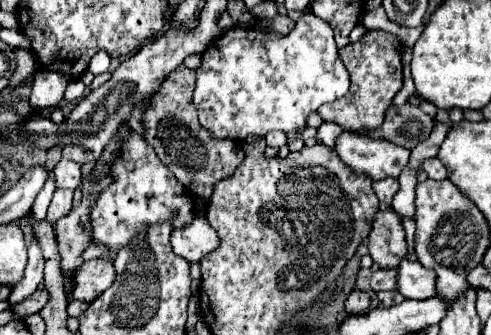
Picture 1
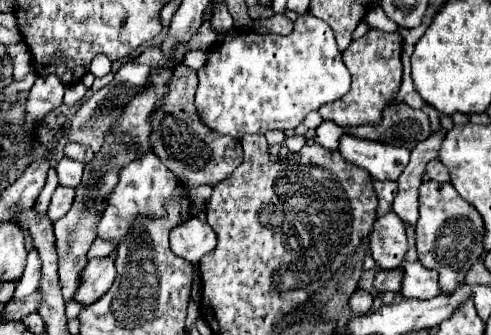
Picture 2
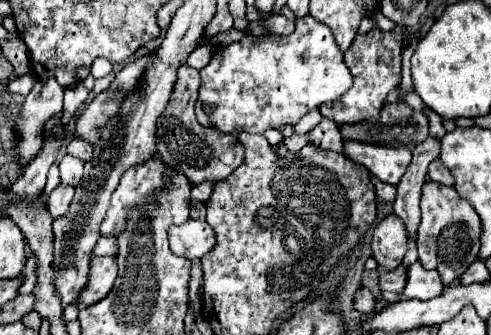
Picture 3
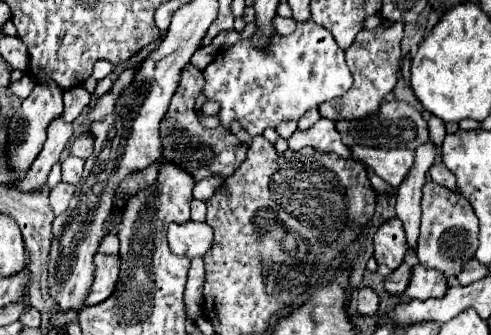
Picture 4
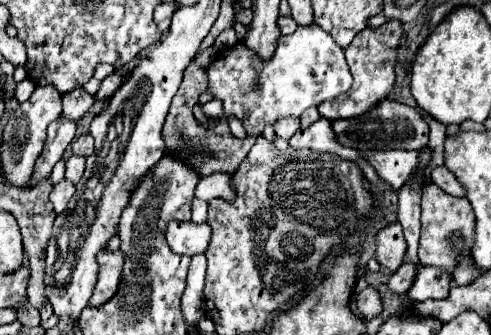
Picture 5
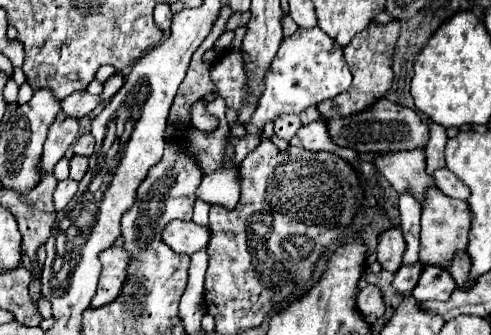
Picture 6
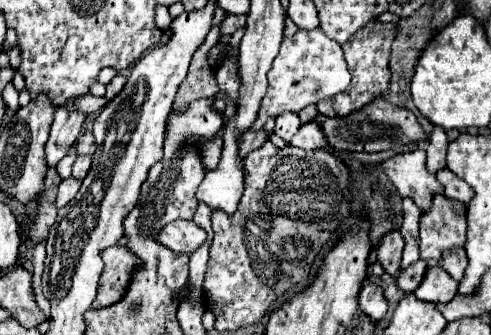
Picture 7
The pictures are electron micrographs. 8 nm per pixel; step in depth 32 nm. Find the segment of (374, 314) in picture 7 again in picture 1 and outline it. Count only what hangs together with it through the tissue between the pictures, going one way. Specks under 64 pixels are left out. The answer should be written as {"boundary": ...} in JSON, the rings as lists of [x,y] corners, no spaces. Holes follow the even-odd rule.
{"boundary":[[[354,290],[348,300],[346,300],[346,310],[352,314],[364,314],[370,310],[370,296],[368,292],[362,290]]]}

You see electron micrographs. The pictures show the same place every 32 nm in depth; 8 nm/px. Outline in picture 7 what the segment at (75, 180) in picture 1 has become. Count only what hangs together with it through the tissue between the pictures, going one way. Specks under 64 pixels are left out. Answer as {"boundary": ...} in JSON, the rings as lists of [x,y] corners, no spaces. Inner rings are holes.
{"boundary":[[[78,156],[76,164],[74,164],[74,168],[72,168],[72,176],[76,176],[76,178],[82,180],[82,178],[88,174],[90,164],[92,164],[92,156]]]}

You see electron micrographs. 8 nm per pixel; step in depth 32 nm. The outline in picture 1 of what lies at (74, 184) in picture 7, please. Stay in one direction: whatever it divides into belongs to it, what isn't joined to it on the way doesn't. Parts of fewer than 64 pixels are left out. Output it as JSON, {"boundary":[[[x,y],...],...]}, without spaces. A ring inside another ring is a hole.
{"boundary":[[[56,188],[54,192],[54,198],[50,202],[50,208],[48,208],[48,222],[50,224],[56,224],[58,218],[66,216],[72,208],[72,194],[74,190],[64,190],[64,188]]]}

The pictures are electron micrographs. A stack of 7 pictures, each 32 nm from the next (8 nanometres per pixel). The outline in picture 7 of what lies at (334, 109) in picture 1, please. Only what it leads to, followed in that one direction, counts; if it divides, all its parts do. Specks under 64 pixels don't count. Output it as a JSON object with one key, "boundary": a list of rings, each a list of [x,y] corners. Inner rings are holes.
{"boundary":[[[370,20],[364,28],[360,28],[346,44],[342,44],[348,70],[352,74],[350,86],[326,100],[320,100],[316,104],[318,112],[324,116],[348,116],[350,112],[356,112],[356,108],[362,108],[364,104],[378,98],[390,84],[390,70],[388,70],[388,56],[390,56],[390,44],[396,38],[396,24],[384,24],[380,20]]]}

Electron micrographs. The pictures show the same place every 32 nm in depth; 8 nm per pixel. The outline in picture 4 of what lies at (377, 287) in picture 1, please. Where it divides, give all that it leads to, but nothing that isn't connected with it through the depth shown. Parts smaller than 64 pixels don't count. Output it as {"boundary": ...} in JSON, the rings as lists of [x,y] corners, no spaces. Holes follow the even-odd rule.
{"boundary":[[[404,262],[400,268],[396,268],[392,274],[386,276],[384,288],[390,294],[402,294],[408,288],[408,284],[410,284],[410,276],[412,276],[412,266]]]}

